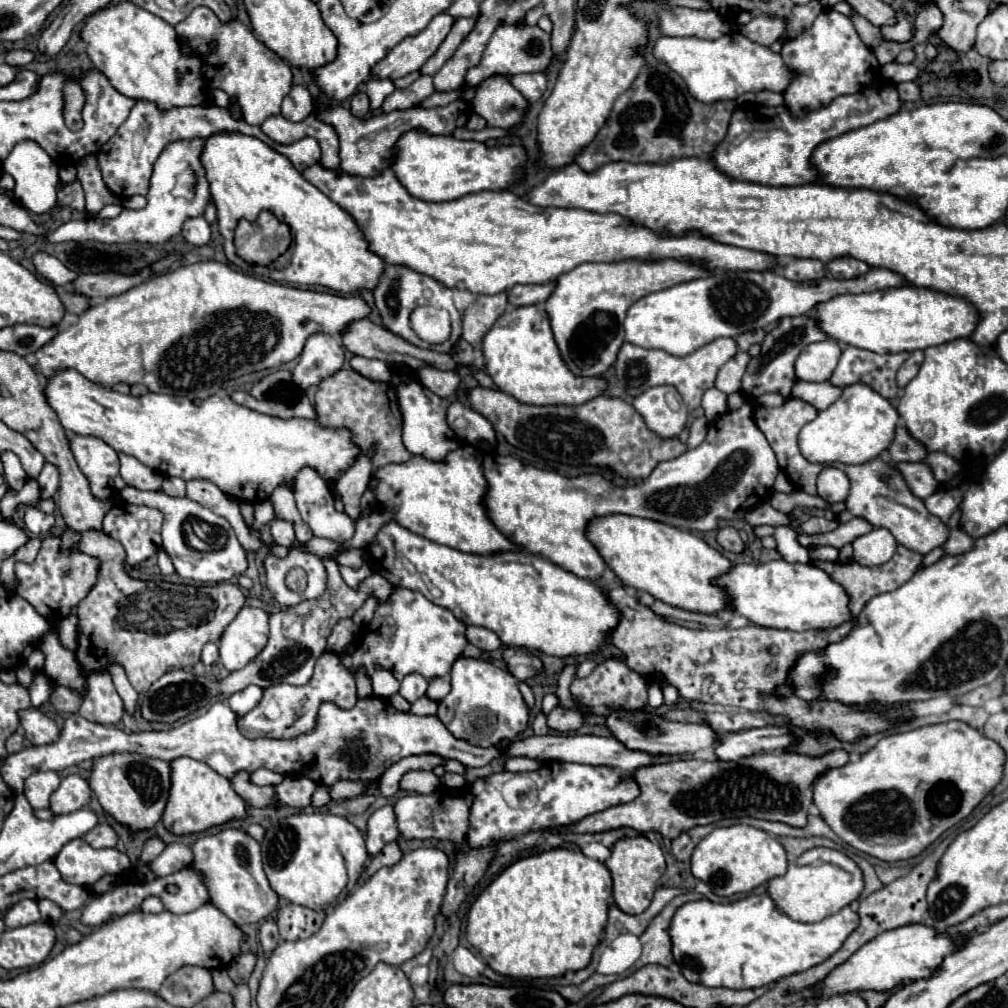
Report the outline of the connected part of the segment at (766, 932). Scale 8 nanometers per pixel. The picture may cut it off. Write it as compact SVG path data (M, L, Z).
M761 894L761 896L747 896L743 900L729 904L715 904L711 900L687 902L675 912L669 926L669 936L671 936L673 958L679 964L681 974L689 982L703 982L703 986L725 986L725 988L741 990L741 988L759 988L789 974L797 974L821 964L841 948L841 944L857 928L857 924L859 924L859 916L847 906L837 914L823 918L821 922L813 922L813 924L795 922L787 914L775 908L769 894Z

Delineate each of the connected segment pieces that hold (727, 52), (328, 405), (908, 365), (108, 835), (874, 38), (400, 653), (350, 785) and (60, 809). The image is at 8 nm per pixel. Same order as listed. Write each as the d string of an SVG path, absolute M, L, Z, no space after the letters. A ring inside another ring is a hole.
M731 32L717 40L663 36L655 42L653 52L671 70L675 70L685 80L689 92L705 104L717 100L735 100L745 92L771 90L783 94L793 78L793 70L783 62L781 54L775 54L767 46L751 42L741 32Z
M343 368L319 384L315 394L315 410L321 426L347 428L355 434L353 440L363 452L367 452L371 444L377 444L373 468L411 460L411 454L401 442L401 412L397 408L395 388L387 386L387 382L375 382L351 368Z
M915 350L915 352L909 354L909 358L903 362L903 366L897 372L897 384L899 384L899 388L905 388L907 382L917 376L921 362L923 362L923 352L921 350Z
M99 824L95 826L95 830L89 830L83 836L93 848L113 848L117 844L117 834L113 832L113 828L109 824Z
M855 14L851 20L853 20L853 26L855 26L859 38L861 38L869 48L875 48L875 46L879 46L879 44L883 42L881 30L879 30L877 26L873 26L871 22L867 22L867 20L861 18L859 14Z
M395 588L385 602L379 602L373 620L363 630L363 638L349 644L339 654L341 666L353 674L357 674L359 668L365 668L365 676L371 676L379 666L383 670L391 670L397 680L403 680L411 672L417 672L427 680L433 676L445 676L469 646L465 628L467 626L447 608L435 606L417 590ZM369 636L377 636L377 642L367 642Z
M341 780L341 782L337 782L337 784L333 784L331 788L329 788L329 796L331 796L331 800L333 802L337 802L337 800L343 800L343 798L353 798L353 796L359 796L363 792L363 784L361 782L345 782L345 780Z
M69 774L61 780L61 786L51 796L51 810L55 816L71 814L91 802L91 786L87 778L79 774Z

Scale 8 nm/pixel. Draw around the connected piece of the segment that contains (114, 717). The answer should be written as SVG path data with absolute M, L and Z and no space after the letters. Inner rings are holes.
M91 672L87 676L87 694L79 714L95 724L117 724L123 716L123 700L115 692L109 672Z

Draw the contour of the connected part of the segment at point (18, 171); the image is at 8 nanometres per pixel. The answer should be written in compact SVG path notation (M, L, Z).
M19 142L13 152L3 160L3 170L15 178L15 200L33 214L45 214L57 206L57 184L59 184L59 166L51 156L35 142Z

